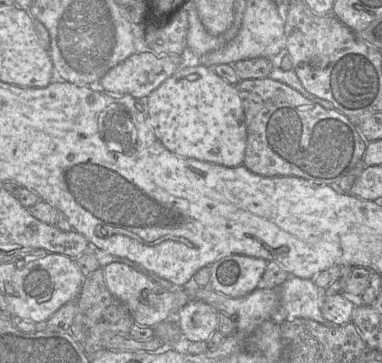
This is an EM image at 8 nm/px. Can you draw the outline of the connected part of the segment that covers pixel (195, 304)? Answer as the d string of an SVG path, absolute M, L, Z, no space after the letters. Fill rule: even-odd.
M192 301L179 311L178 326L191 342L206 342L217 331L219 312L202 301Z

